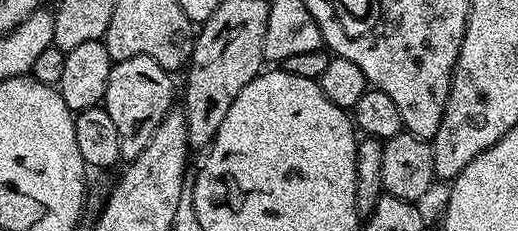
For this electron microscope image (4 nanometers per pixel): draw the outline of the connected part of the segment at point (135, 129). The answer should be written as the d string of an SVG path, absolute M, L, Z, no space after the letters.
M146 56L114 63L107 82L103 107L107 114L111 114L115 130L119 130L122 161L131 161L141 153L151 134L155 134L155 130L165 121L166 114L174 107L173 80L174 77L163 66L159 66L159 62Z

